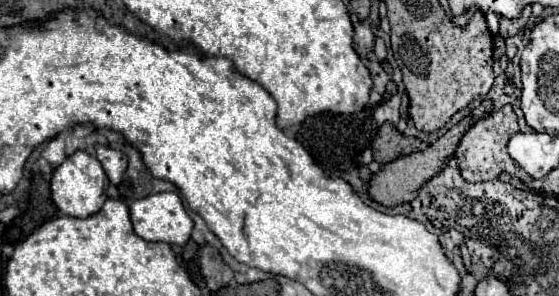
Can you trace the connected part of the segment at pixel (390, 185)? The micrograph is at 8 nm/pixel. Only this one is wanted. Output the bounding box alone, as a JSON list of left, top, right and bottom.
[368,100,492,206]

